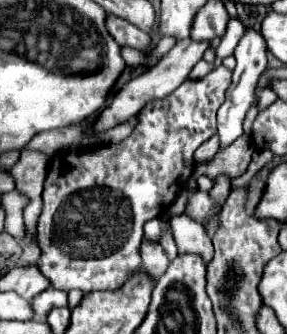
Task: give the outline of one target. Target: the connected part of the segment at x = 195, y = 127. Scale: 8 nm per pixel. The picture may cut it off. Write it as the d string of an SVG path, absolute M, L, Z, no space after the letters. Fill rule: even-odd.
M217 65L203 79L187 79L169 97L149 101L145 109L139 111L139 125L123 143L105 145L83 153L57 153L55 159L51 159L41 195L41 221L37 225L37 241L41 247L37 267L51 281L53 289L117 289L129 271L141 267L141 255L137 255L137 247L143 239L143 225L145 221L163 215L175 201L181 187L185 187L187 179L193 175L193 153L201 143L217 133L215 115L225 101L229 79L231 71L225 65Z

